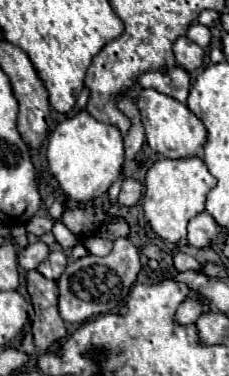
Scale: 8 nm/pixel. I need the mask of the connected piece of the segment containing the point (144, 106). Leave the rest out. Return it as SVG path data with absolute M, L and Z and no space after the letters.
M141 90L137 100L137 108L141 112L141 122L145 128L147 144L151 150L159 152L165 158L189 158L195 156L197 150L207 142L207 130L203 122L181 102L171 96L165 96L157 90Z

